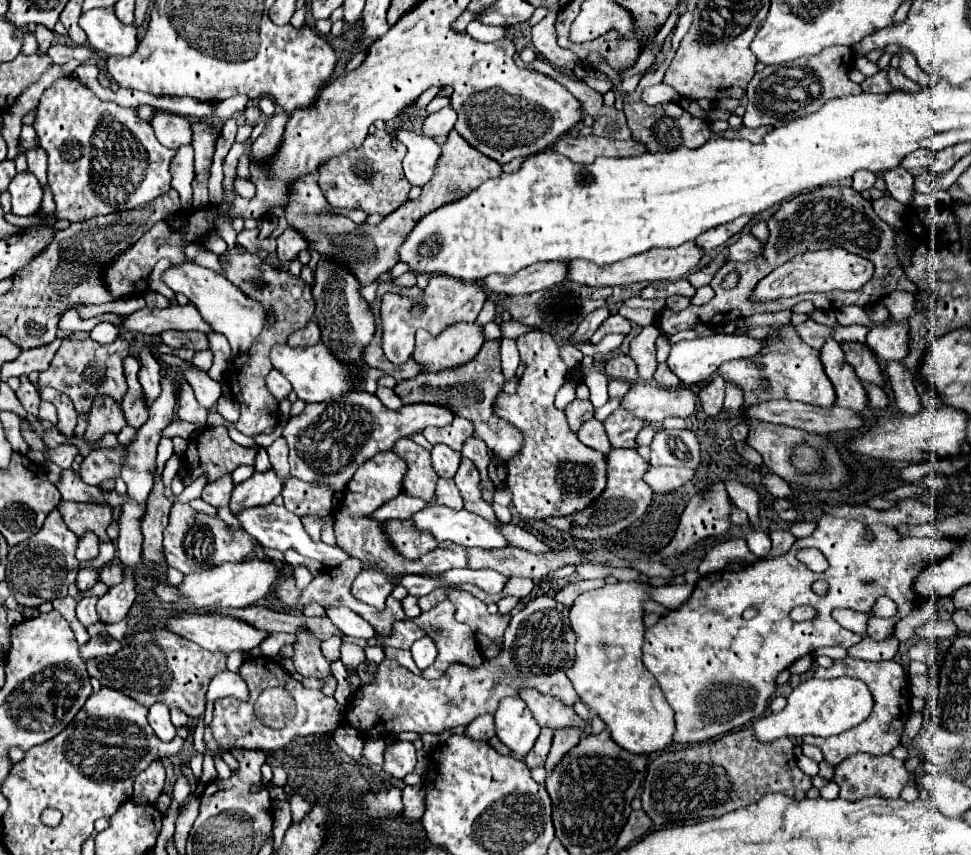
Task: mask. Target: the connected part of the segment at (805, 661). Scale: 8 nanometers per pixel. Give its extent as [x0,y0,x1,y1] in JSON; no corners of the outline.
[789,656,813,674]

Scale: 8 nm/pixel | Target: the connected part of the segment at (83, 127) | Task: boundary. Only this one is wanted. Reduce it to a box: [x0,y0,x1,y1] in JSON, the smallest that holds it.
[33,76,175,222]

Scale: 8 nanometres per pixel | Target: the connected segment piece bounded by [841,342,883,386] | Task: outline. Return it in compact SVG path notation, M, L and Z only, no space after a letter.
M843 342L841 344L843 352L845 352L845 360L853 366L853 370L857 372L857 376L865 382L873 382L877 386L883 384L883 376L881 376L881 368L873 356L873 352L859 342Z

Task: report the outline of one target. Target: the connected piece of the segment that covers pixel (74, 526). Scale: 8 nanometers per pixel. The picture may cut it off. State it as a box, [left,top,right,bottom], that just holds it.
[59,502,113,542]

